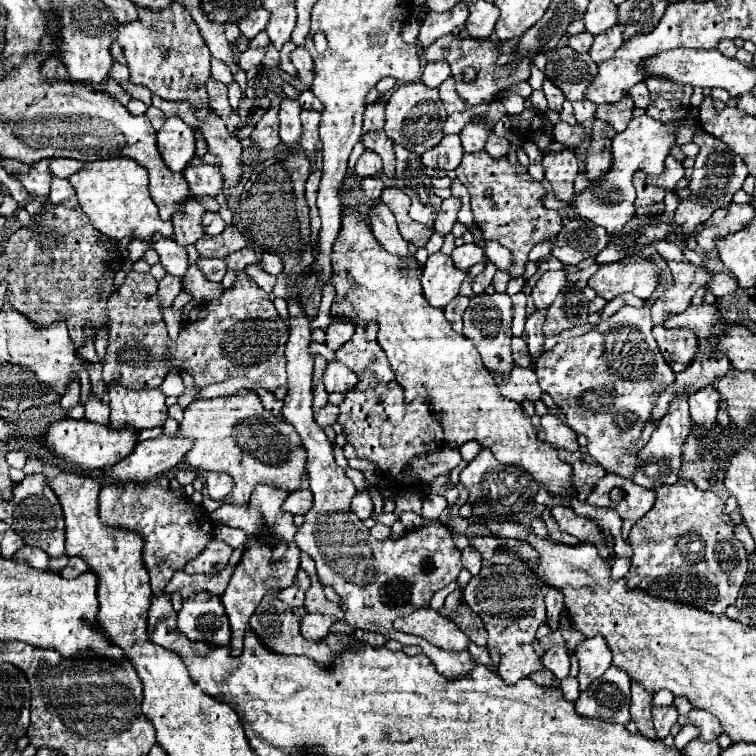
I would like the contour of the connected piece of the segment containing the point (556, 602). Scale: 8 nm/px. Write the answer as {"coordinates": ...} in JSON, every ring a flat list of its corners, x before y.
{"coordinates":[[551,585,543,587,543,595,545,595,545,605,547,605,547,625,551,629,557,629,559,615,565,607,565,597,563,593,557,593,557,589,553,589]]}

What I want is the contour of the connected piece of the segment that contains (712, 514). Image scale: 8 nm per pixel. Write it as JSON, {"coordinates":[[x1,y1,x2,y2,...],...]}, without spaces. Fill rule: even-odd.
{"coordinates":[[689,479,655,489,653,509,641,517,631,533,633,559,625,577,629,589,641,589,701,611,723,615,735,603,747,575,747,553,733,535,733,523,723,515,723,499,713,491,701,491]]}

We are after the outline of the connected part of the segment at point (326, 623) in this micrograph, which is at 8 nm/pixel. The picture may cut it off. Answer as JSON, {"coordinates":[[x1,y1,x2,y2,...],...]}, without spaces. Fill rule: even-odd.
{"coordinates":[[307,613,301,619,301,635,305,639,325,639,331,625,333,625,333,617,325,617,325,615,311,615]]}

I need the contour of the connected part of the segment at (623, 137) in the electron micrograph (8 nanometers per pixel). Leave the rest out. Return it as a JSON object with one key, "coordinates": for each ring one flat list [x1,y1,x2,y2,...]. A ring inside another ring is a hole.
{"coordinates":[[649,115,633,117,625,131,617,133,613,137,613,167,611,173,607,173,599,183,589,185,581,195,575,195,571,201,571,207,575,207,575,213,579,217,585,217,593,221,595,225,601,225,607,229,609,235,619,233,623,225,635,215,633,201,635,201,635,187,631,183,631,175,635,171,645,171,649,175,659,175,663,171,663,161,669,155,671,147,675,145,677,131,687,123,687,119,661,123]]}

